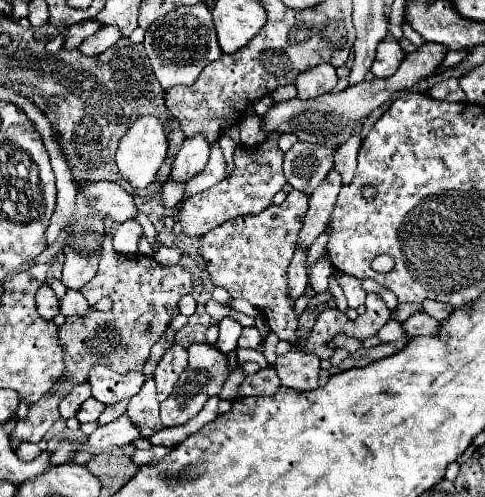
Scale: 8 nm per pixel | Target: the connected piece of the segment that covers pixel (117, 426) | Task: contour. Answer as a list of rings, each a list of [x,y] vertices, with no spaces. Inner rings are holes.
[[[120,415],[116,421],[98,427],[88,443],[96,449],[108,449],[108,447],[120,447],[124,443],[130,443],[134,439],[138,439],[140,433],[136,433],[136,425],[132,425],[132,421],[128,421],[128,415]]]

